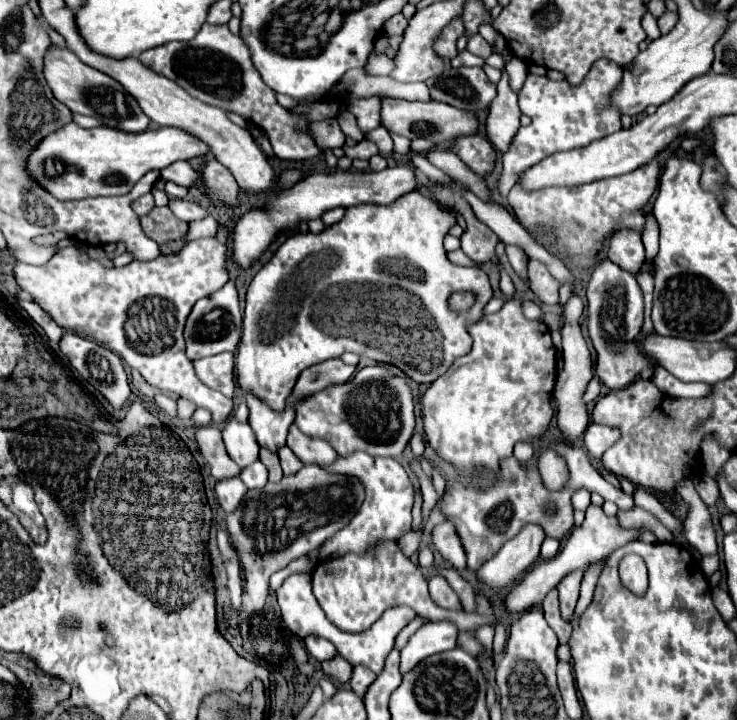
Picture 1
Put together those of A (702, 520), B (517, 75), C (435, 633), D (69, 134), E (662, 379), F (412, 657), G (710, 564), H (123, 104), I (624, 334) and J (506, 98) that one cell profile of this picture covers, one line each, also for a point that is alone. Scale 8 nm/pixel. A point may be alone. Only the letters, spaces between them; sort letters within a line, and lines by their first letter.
A
B
C F
D
E
G
H
I
J

